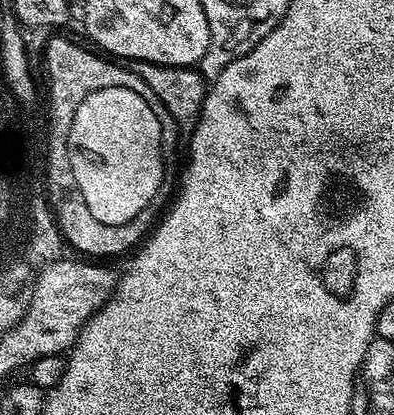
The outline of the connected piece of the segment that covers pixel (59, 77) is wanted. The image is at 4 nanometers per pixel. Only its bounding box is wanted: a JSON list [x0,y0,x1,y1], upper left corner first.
[43,37,179,165]

